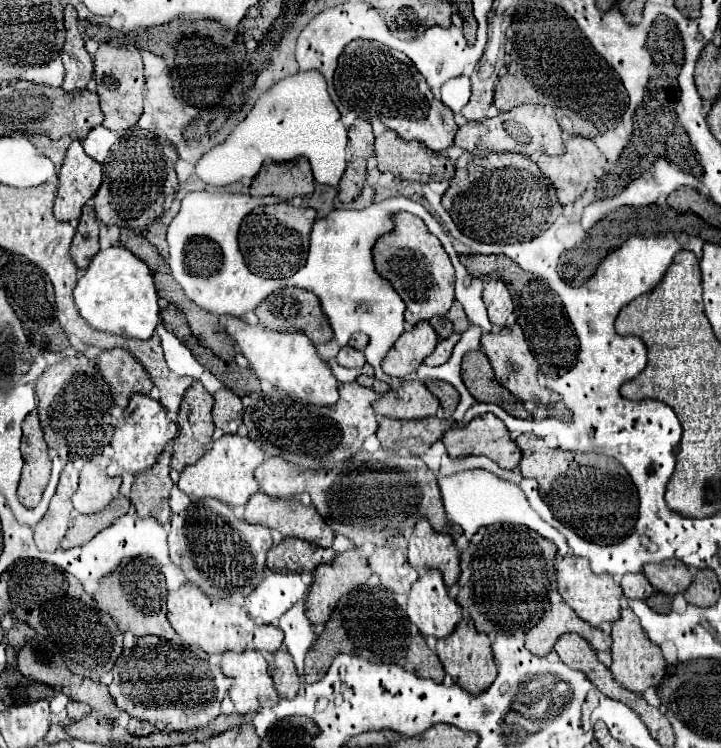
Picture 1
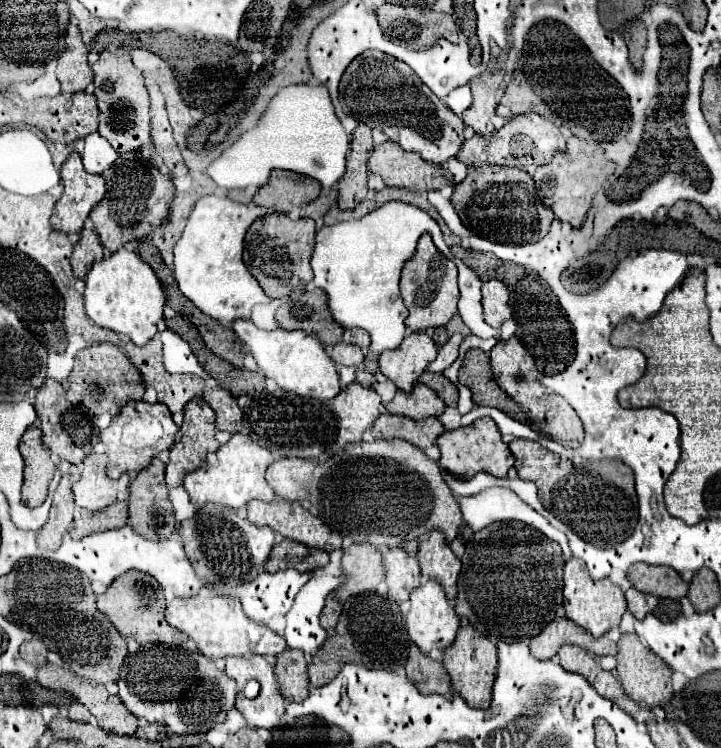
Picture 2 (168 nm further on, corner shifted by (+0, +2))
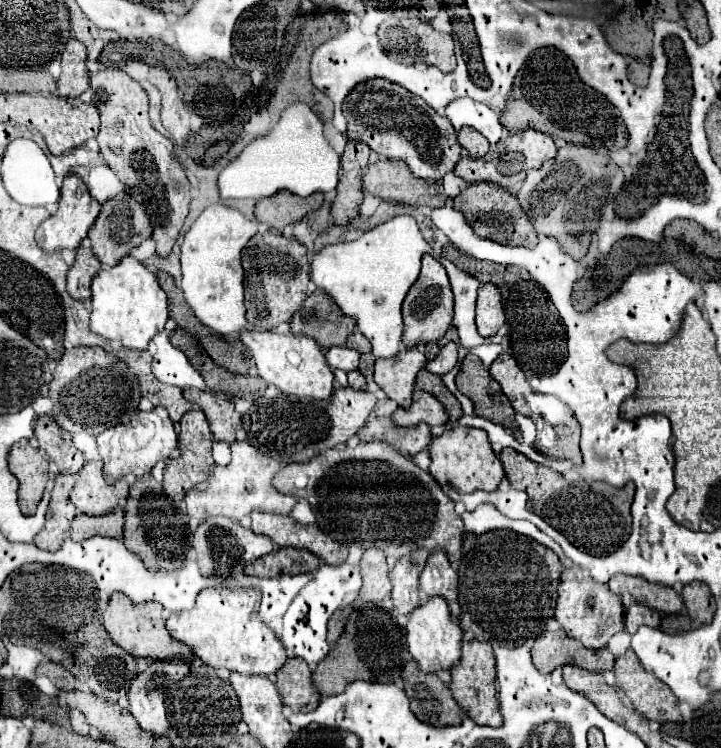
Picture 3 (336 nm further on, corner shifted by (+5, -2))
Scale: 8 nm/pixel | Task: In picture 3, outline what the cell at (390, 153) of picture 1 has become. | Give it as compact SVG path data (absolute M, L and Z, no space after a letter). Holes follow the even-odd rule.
M380 159L378 163L370 165L362 179L362 189L390 203L404 203L414 207L444 207L446 203L446 197L436 193L436 183L426 183L414 177L406 163L394 159Z

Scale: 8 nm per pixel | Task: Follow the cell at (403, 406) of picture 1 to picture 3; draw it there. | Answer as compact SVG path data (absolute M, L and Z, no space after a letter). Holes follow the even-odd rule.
M416 389L412 405L408 409L402 409L402 407L396 409L392 419L400 427L414 427L420 421L434 427L434 425L446 425L448 423L448 413L432 393Z

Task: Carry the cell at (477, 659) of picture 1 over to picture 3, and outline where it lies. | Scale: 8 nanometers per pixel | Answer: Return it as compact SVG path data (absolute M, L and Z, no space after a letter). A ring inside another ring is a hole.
M472 639L470 643L462 645L462 659L460 659L458 667L452 667L450 691L452 691L454 699L458 701L458 705L478 725L490 725L490 727L502 725L502 713L498 707L498 697L496 697L496 665L494 665L494 655L492 655L490 643Z

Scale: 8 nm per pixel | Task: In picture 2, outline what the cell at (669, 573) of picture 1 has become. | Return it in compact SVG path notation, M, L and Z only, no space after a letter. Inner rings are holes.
M635 563L627 571L629 581L633 583L635 589L643 593L653 593L659 597L669 597L669 599L681 599L689 591L689 583L681 579L681 575L671 569L671 567L655 567L655 565L643 565Z

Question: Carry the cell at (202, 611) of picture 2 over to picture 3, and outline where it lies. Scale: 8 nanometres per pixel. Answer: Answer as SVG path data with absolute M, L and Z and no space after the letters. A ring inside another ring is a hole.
M242 587L204 589L190 611L174 613L166 621L166 629L174 639L186 643L192 649L192 653L210 667L224 667L242 675L272 675L286 663L288 657L284 645L274 635L274 631L260 621L258 603L260 603L258 589Z

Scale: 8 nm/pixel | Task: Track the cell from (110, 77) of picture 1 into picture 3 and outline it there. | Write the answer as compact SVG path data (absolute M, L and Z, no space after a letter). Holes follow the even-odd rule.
M104 69L90 75L90 87L94 91L92 103L98 107L102 119L98 145L106 165L124 183L128 193L142 195L142 203L154 227L152 237L156 241L156 253L158 257L168 257L188 215L190 183L172 151L172 141L160 135L148 119L146 91L140 87L140 83L136 81L132 83L132 81L134 79L130 79L120 69ZM116 143L118 143L118 151L112 151Z

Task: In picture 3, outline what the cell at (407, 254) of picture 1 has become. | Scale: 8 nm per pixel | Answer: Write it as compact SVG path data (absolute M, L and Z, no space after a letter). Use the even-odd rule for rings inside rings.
M430 255L422 257L422 271L418 281L410 287L404 303L402 303L402 317L404 317L404 335L402 341L406 347L418 347L420 343L432 343L444 337L452 323L452 307L454 295L448 283L446 269Z

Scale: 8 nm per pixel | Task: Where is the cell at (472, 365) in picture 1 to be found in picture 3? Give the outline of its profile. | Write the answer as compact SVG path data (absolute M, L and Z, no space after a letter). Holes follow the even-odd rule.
M468 355L462 361L460 373L456 375L456 385L466 397L472 399L476 415L508 429L516 427L514 409L508 397L502 393L500 385L492 379L488 369L476 355Z

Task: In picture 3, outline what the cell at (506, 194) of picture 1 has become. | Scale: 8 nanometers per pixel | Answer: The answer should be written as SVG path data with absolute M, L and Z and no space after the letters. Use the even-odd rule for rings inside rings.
M474 183L468 189L464 189L454 199L454 209L466 215L472 229L490 241L496 241L500 245L520 245L520 247L532 247L538 243L536 231L530 223L530 219L524 215L524 209L518 207L518 201L508 191L496 187L494 183Z

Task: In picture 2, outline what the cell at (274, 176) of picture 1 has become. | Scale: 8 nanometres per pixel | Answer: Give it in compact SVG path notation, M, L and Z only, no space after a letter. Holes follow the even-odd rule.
M271 171L269 183L257 189L253 203L275 213L289 213L293 207L317 199L319 191L321 185L311 177L295 175L293 171Z

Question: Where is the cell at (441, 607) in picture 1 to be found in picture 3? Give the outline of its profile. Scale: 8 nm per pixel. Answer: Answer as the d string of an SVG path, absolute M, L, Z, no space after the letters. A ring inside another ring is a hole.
M442 597L426 599L416 611L410 613L408 625L406 625L406 641L408 651L416 659L418 667L424 673L438 673L442 669L452 669L460 661L460 647L462 647L462 629L460 625L450 617L448 603Z

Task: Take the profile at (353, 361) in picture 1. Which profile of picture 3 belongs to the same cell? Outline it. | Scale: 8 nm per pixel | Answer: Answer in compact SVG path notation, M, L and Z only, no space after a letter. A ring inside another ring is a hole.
M330 347L326 351L328 365L332 369L342 369L346 373L358 369L358 359L360 359L360 353L354 349L348 349L348 347Z

